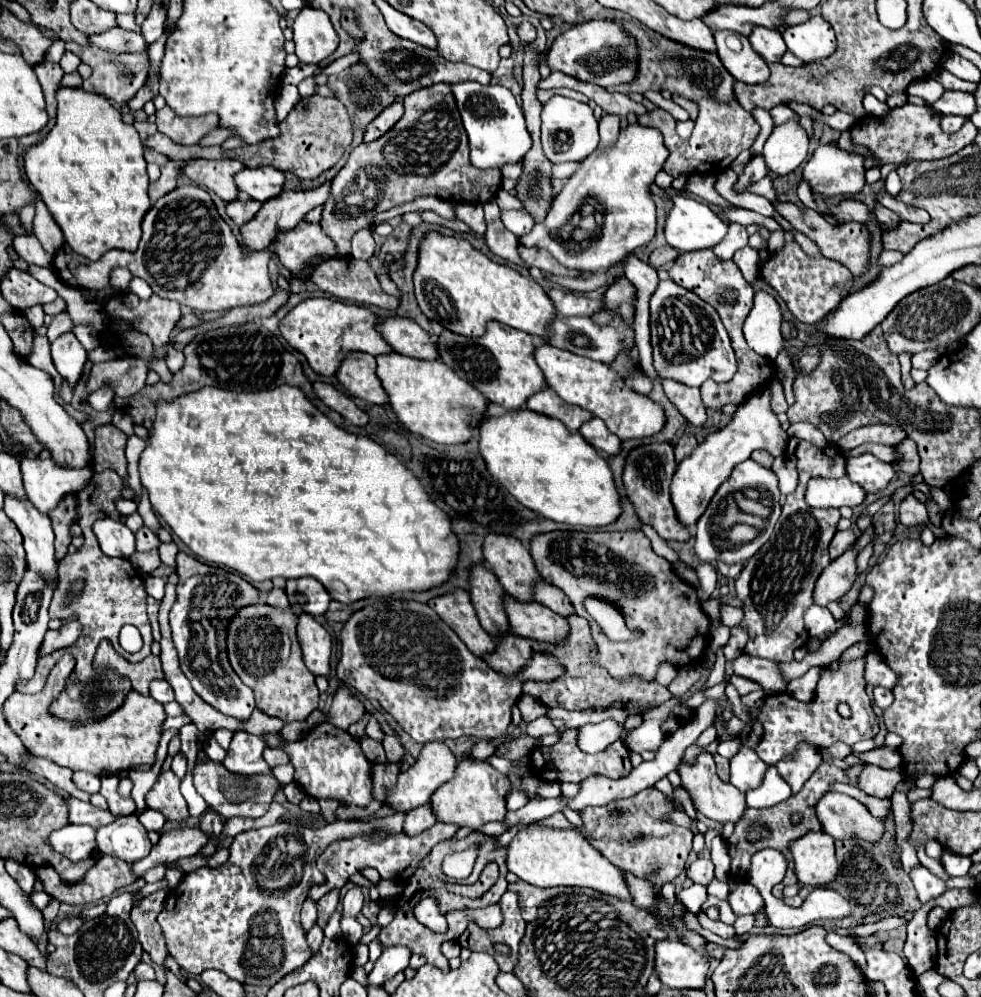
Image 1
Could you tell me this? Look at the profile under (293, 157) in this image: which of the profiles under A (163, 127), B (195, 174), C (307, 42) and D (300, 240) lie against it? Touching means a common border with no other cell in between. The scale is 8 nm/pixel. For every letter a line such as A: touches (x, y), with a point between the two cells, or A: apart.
A: touches (176, 142)
B: touches (218, 159)
C: apart
D: apart

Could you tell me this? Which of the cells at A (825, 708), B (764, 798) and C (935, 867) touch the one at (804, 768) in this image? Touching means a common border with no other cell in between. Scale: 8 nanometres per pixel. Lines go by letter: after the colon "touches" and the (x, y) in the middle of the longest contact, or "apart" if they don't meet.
A: touches (795, 746)
B: touches (784, 779)
C: apart

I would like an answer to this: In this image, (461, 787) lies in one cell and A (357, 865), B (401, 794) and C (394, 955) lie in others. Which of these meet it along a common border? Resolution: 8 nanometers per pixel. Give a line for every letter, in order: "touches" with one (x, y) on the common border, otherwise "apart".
A: touches (448, 823)
B: touches (444, 783)
C: apart

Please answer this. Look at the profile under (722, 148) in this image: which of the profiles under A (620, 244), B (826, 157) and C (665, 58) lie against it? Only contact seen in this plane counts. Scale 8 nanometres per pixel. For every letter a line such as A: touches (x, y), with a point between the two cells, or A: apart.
A: touches (667, 147)
B: apart
C: touches (716, 99)

